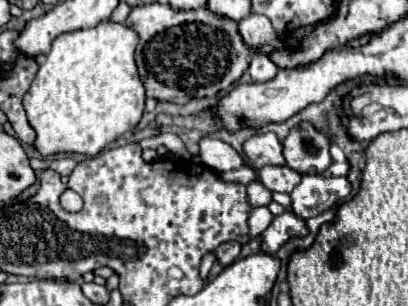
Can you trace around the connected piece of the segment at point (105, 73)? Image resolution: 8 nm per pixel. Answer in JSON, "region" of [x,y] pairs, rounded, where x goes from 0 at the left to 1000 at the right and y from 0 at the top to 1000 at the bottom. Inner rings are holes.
{"region":[[[250,69],[225,95],[196,95],[137,121],[123,173],[98,206],[88,252],[54,324],[69,402],[88,428],[83,480],[103,513],[137,500],[196,500],[211,513],[235,513],[260,474],[338,408],[358,310],[328,206],[333,147],[333,101],[279,69]]]}

